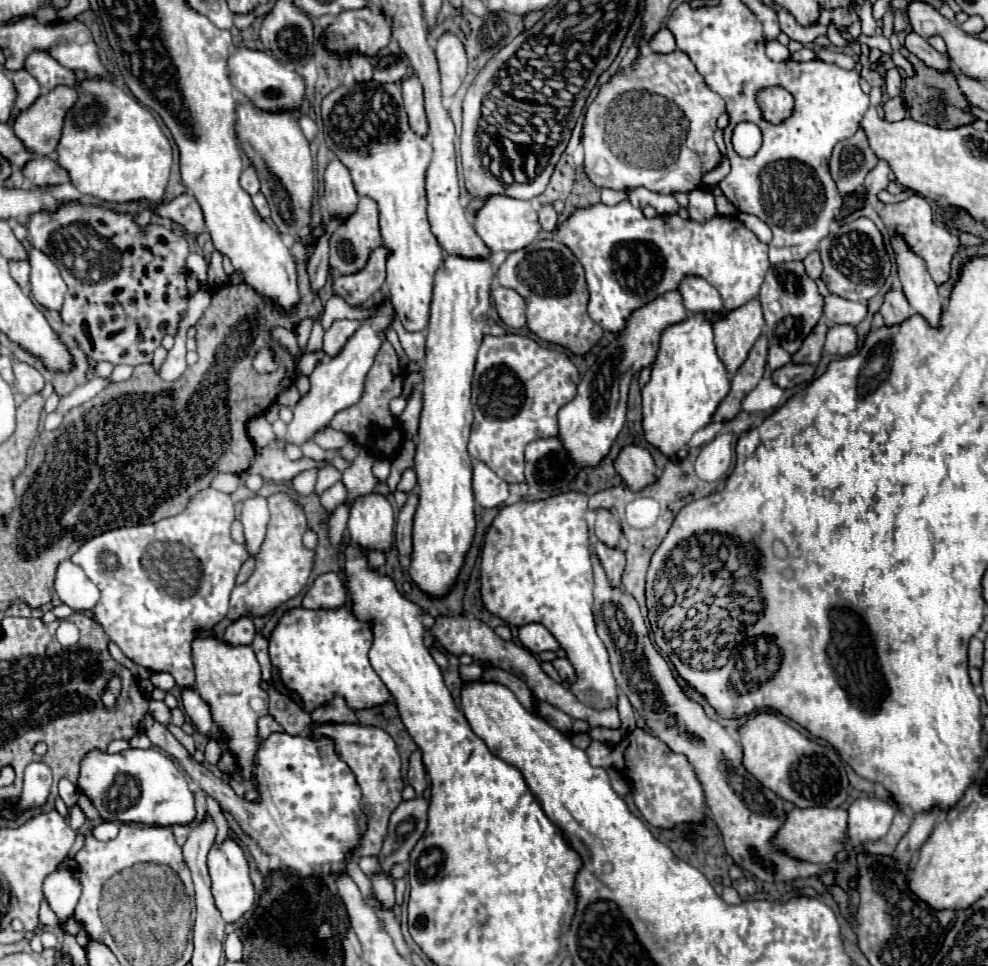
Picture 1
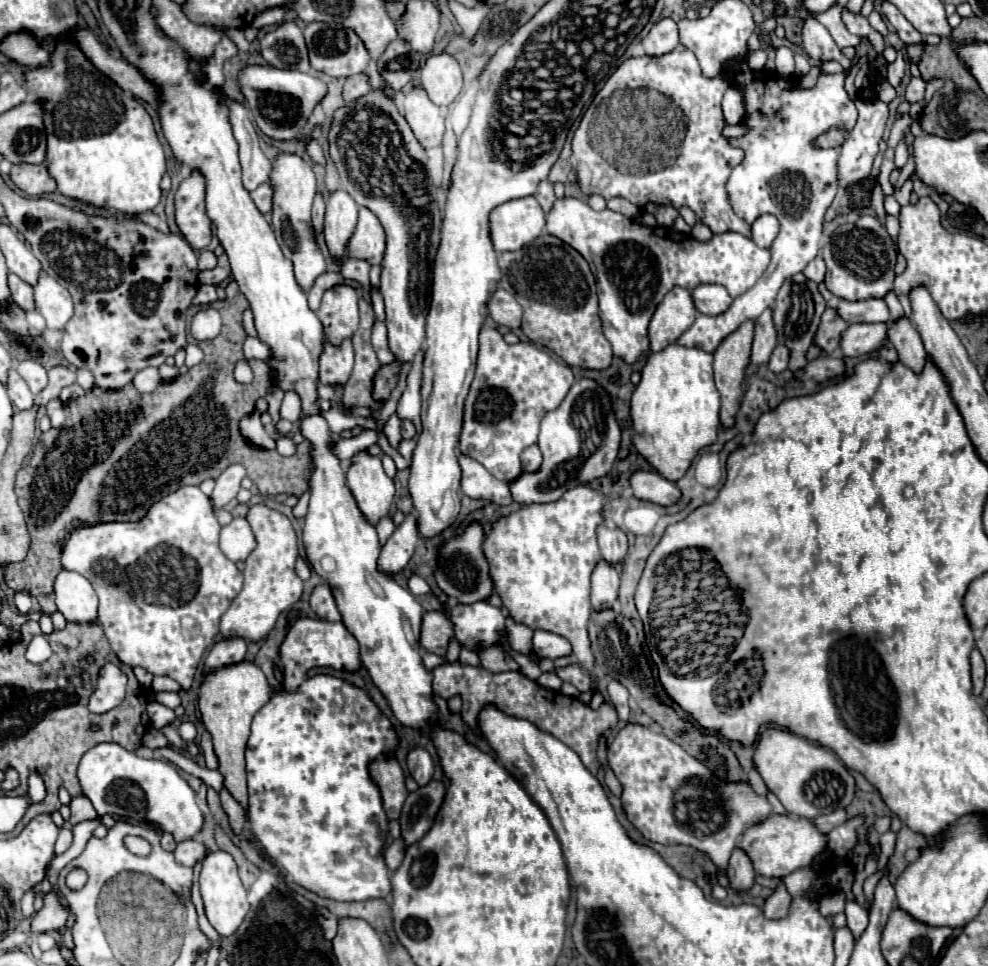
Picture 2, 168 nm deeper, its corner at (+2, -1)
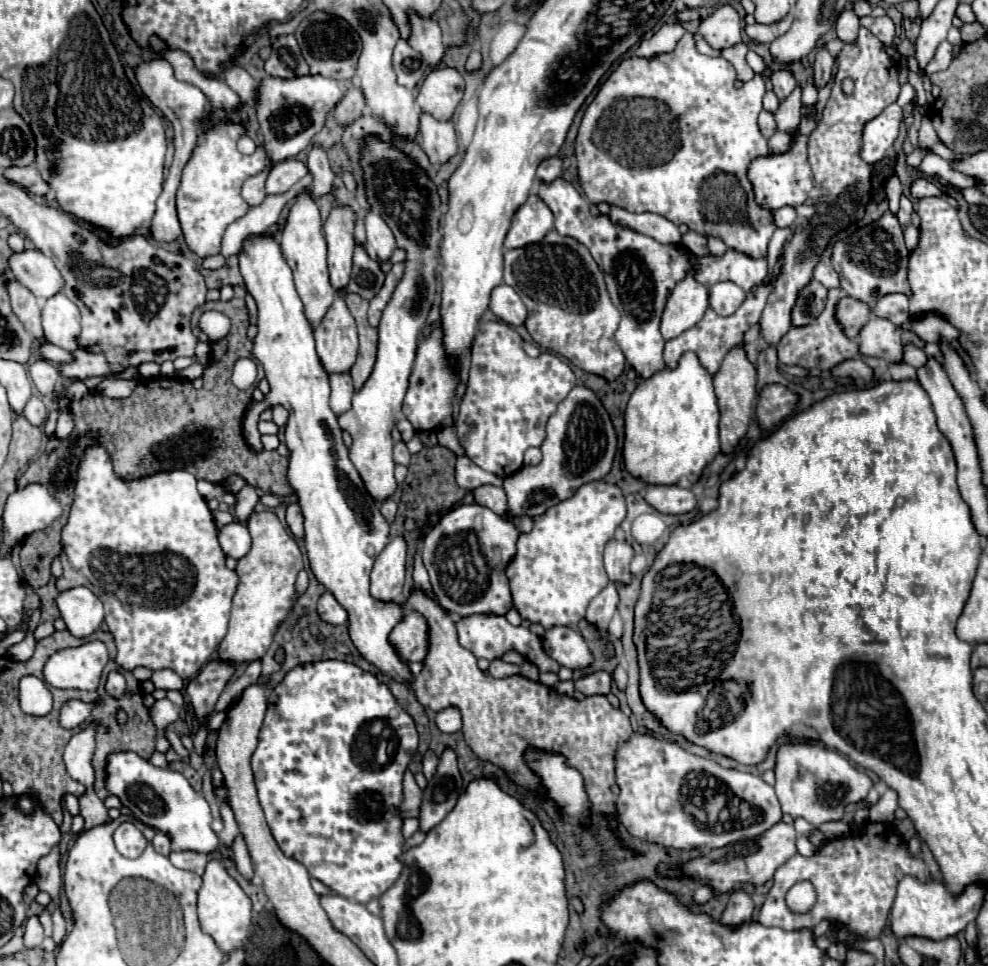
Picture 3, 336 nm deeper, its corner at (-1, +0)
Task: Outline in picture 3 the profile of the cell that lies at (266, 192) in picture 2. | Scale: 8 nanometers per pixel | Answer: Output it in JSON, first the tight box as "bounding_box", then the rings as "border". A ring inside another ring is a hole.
{"bounding_box":[267,159,307,195],"border":[[[285,159],[277,163],[267,179],[267,195],[283,195],[287,193],[299,179],[307,175],[307,167],[301,161]]]}

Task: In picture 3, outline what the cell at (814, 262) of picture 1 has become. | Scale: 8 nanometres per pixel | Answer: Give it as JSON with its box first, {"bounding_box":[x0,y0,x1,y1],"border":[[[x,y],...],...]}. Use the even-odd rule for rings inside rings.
{"bounding_box":[813,263,839,289],"border":[[[817,263],[815,271],[813,271],[813,279],[817,279],[819,283],[823,283],[827,289],[831,287],[839,287],[839,275],[835,273],[835,269],[831,267],[831,263]]]}

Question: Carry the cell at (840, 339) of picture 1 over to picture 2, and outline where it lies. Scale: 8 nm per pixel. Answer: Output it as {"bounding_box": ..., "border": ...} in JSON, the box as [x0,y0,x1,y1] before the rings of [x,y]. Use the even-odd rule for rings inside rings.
{"bounding_box":[842,324,888,356],"border":[[[852,324],[844,334],[842,334],[842,354],[844,356],[862,356],[870,352],[878,352],[884,340],[888,338],[886,334],[888,324]]]}

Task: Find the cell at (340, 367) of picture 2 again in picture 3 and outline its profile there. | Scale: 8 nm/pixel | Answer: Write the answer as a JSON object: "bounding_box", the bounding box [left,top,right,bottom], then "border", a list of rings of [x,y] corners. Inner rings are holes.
{"bounding_box":[329,371,353,415],"border":[[[349,371],[331,373],[329,383],[331,383],[331,409],[333,409],[333,413],[339,415],[339,413],[351,409],[353,383],[351,383]]]}

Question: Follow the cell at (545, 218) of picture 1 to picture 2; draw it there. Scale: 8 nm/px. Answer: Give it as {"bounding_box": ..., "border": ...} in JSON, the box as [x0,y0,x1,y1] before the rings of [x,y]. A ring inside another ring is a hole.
{"bounding_box":[536,180,556,212],"border":[[[542,180],[542,182],[538,184],[536,200],[538,200],[538,204],[542,206],[544,212],[548,212],[548,210],[552,208],[552,202],[556,200],[556,196],[554,196],[554,184],[552,184],[550,180]]]}

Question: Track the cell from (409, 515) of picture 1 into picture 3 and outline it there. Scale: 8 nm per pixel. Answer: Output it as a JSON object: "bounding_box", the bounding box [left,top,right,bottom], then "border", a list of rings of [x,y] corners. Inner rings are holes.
{"bounding_box":[371,535,407,601],"border":[[[399,535],[377,555],[371,571],[371,595],[381,601],[401,601],[405,581],[407,541]]]}

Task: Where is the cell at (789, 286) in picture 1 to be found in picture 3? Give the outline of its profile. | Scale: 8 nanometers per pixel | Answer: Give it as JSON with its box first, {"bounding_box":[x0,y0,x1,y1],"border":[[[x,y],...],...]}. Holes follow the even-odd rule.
{"bounding_box":[791,279,827,327],"border":[[[811,279],[797,295],[797,301],[791,311],[791,325],[793,327],[811,325],[825,309],[825,299],[827,299],[827,289],[819,281]]]}

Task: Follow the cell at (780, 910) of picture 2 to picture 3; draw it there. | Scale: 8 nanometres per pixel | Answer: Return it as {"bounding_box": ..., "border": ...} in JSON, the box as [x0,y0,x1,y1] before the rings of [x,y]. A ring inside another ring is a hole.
{"bounding_box":[759,823,925,937],"border":[[[869,823],[851,837],[831,839],[827,841],[813,857],[803,859],[799,853],[783,863],[775,871],[773,887],[767,893],[767,899],[759,911],[759,923],[767,927],[781,927],[781,929],[795,929],[795,927],[815,927],[821,919],[833,919],[841,925],[847,925],[851,931],[867,937],[879,937],[885,923],[887,913],[893,903],[895,891],[899,881],[905,875],[925,879],[925,865],[919,857],[909,857],[905,841],[893,833],[883,835],[883,839],[871,839],[871,835],[863,835]],[[809,881],[815,887],[817,901],[811,911],[807,913],[793,913],[787,903],[787,891],[799,883]]]}

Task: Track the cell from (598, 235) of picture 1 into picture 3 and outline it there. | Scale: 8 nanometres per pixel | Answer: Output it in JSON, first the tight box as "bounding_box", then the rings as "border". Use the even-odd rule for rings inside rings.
{"bounding_box":[537,177,767,379],"border":[[[561,177],[555,179],[555,183],[547,183],[547,187],[539,183],[537,195],[553,211],[555,229],[561,235],[569,235],[579,243],[583,243],[591,251],[597,265],[601,267],[611,301],[621,311],[621,323],[615,333],[615,341],[623,351],[627,363],[645,379],[665,367],[663,361],[665,341],[659,333],[661,309],[665,307],[671,289],[681,279],[685,279],[687,273],[693,273],[693,277],[703,285],[733,281],[743,291],[753,289],[755,285],[763,283],[763,279],[767,277],[767,257],[753,259],[735,249],[727,249],[725,255],[721,257],[711,253],[699,257],[699,255],[691,255],[691,251],[683,245],[665,245],[655,241],[653,237],[623,227],[615,223],[609,215],[591,217],[587,209],[587,201],[579,195],[579,191],[571,183],[567,183]]]}

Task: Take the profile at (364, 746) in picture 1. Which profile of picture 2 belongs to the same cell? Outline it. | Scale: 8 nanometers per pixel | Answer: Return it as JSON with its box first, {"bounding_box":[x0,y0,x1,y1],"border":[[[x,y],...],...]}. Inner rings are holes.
{"bounding_box":[370,760,408,820],"border":[[[380,760],[372,762],[370,774],[374,782],[380,786],[382,800],[384,800],[384,810],[390,820],[396,820],[402,812],[404,800],[408,796],[408,790],[404,786],[404,774],[396,760]]]}

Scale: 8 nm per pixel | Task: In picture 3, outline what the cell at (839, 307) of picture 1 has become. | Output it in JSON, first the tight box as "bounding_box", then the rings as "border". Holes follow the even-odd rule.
{"bounding_box":[871,295,909,327],"border":[[[885,295],[883,299],[879,299],[871,307],[871,313],[875,317],[889,319],[897,327],[901,327],[909,319],[909,309],[907,307],[909,307],[909,299],[905,295]]]}

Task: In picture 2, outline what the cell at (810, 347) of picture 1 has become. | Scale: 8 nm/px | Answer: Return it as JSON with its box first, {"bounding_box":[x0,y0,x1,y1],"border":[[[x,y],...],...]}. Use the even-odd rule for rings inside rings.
{"bounding_box":[814,306,848,356],"border":[[[828,306],[824,310],[824,316],[822,316],[822,322],[820,322],[820,328],[818,328],[814,340],[826,354],[832,356],[840,348],[840,336],[846,328],[848,328],[848,322],[838,316],[836,308]]]}

